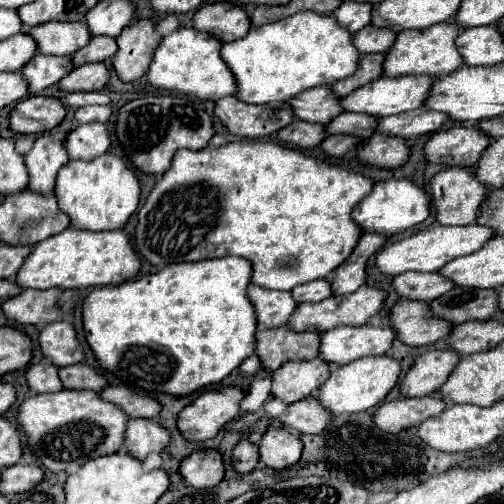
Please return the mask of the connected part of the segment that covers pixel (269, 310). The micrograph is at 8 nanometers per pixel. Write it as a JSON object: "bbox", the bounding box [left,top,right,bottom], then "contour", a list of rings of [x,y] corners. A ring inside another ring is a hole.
{"bbox":[248,284,298,328],"contour":[[[256,284],[248,286],[248,296],[258,312],[258,322],[266,328],[278,328],[286,324],[294,314],[294,308],[298,306],[298,302],[294,302],[292,298],[292,292],[266,290],[258,288]]]}

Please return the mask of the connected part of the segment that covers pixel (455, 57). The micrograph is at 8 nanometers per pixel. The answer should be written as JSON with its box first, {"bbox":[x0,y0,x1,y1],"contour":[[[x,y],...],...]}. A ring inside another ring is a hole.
{"bbox":[384,22,464,78],"contour":[[[456,22],[434,24],[424,30],[404,30],[396,36],[394,46],[390,48],[384,62],[384,76],[404,76],[404,74],[430,74],[434,78],[450,74],[458,70],[464,60],[456,52],[456,36],[460,34],[460,26]]]}

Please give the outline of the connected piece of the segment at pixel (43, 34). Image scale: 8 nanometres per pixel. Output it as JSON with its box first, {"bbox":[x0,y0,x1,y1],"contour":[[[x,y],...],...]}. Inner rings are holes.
{"bbox":[30,22,92,56],"contour":[[[86,22],[40,24],[38,28],[30,28],[30,34],[34,36],[38,50],[42,54],[52,56],[72,56],[78,48],[84,48],[92,38],[92,32],[88,32]]]}

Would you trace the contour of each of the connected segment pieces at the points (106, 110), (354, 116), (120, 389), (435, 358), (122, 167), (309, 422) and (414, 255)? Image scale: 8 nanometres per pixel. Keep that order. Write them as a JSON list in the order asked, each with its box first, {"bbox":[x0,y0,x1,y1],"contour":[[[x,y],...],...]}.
[{"bbox":[76,106,112,124],"contour":[[[84,106],[76,110],[76,120],[80,124],[106,122],[112,116],[112,106]]]},{"bbox":[326,112,378,138],"contour":[[[344,112],[326,124],[328,134],[354,134],[360,138],[370,138],[376,132],[378,120],[374,116],[362,116],[360,112]]]},{"bbox":[102,386,162,418],"contour":[[[108,386],[102,390],[102,398],[118,404],[130,418],[158,418],[162,406],[158,400],[138,392],[130,386]]]},{"bbox":[400,350,460,396],"contour":[[[428,350],[416,358],[414,366],[404,376],[400,388],[404,396],[436,394],[458,366],[460,356],[454,350]]]},{"bbox":[54,152,140,232],"contour":[[[106,152],[90,162],[70,160],[64,168],[60,168],[54,194],[62,212],[70,216],[74,228],[94,232],[116,230],[126,226],[128,218],[140,204],[140,180],[136,170],[124,158]]]},{"bbox":[278,396,334,434],"contour":[[[308,396],[304,400],[298,400],[286,408],[284,414],[278,416],[278,422],[284,424],[290,432],[298,434],[318,434],[322,432],[334,416],[318,404],[316,398]]]},{"bbox":[376,224,496,276],"contour":[[[434,224],[410,238],[404,238],[396,244],[386,246],[384,250],[380,250],[376,254],[376,266],[380,272],[396,276],[408,270],[416,270],[416,272],[436,272],[442,266],[446,266],[450,260],[464,256],[464,254],[472,254],[476,250],[480,250],[488,240],[492,240],[496,234],[492,228],[486,228],[482,224],[468,224],[468,226],[442,226],[442,224]]]}]

